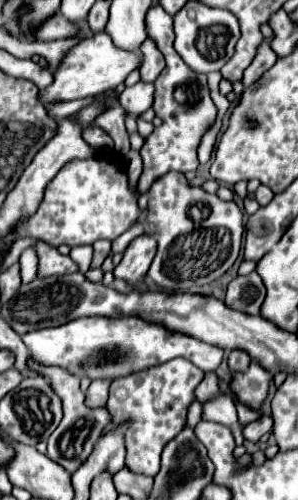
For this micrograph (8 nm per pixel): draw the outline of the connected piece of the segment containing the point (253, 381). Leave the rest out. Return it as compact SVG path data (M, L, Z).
M251 361L249 367L243 369L243 373L233 373L229 387L239 403L259 411L269 393L271 381L271 373L267 373L263 365L255 365L255 361Z

